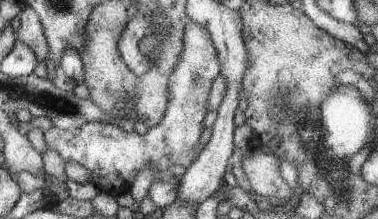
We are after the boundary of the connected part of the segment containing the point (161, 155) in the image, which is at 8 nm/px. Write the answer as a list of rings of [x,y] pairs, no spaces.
[[[190,23],[187,25],[184,30],[184,49],[179,57],[179,63],[175,67],[175,71],[171,73],[171,77],[169,79],[170,87],[169,87],[169,103],[167,110],[165,111],[164,117],[161,119],[161,122],[158,125],[149,128],[145,135],[138,135],[136,132],[127,133],[119,126],[113,125],[111,123],[103,122],[97,123],[85,123],[85,125],[78,127],[77,129],[67,129],[67,131],[61,131],[61,129],[52,128],[43,130],[43,135],[45,138],[45,142],[47,143],[47,147],[49,149],[56,151],[59,153],[59,156],[63,161],[70,162],[75,161],[81,164],[83,167],[91,171],[91,176],[93,177],[92,182],[98,187],[101,192],[107,192],[110,195],[119,195],[123,191],[128,191],[128,188],[133,185],[133,181],[135,181],[135,177],[137,177],[137,173],[141,171],[141,169],[145,169],[145,167],[153,167],[159,175],[157,175],[156,181],[165,181],[165,183],[169,183],[169,185],[173,185],[173,187],[178,187],[181,182],[181,177],[183,177],[183,173],[187,171],[187,167],[197,159],[197,155],[201,153],[203,150],[203,145],[201,145],[201,133],[205,130],[205,116],[207,115],[207,97],[209,97],[209,91],[211,90],[211,85],[213,85],[213,81],[217,79],[220,75],[220,62],[217,60],[217,51],[211,42],[211,37],[209,35],[209,31],[203,28],[203,25]]]

